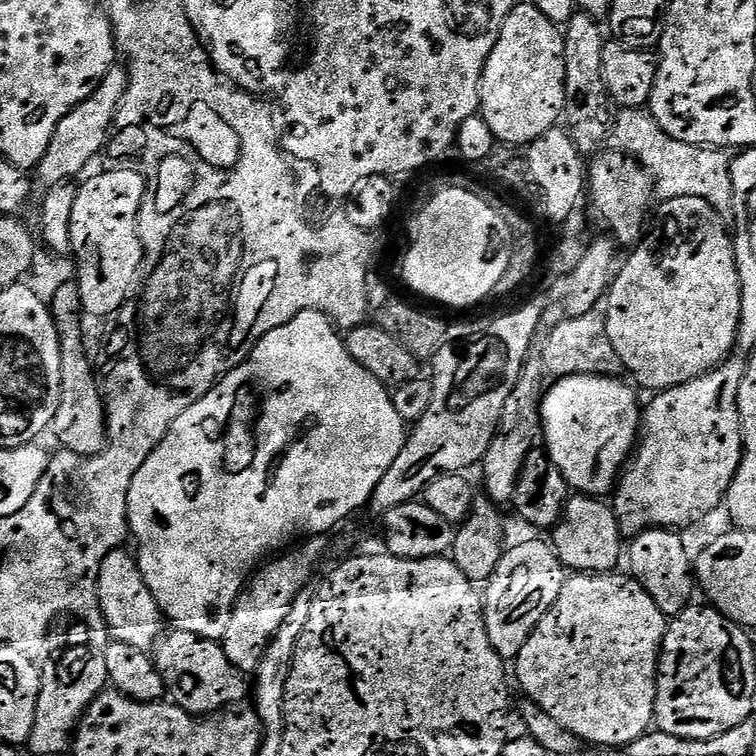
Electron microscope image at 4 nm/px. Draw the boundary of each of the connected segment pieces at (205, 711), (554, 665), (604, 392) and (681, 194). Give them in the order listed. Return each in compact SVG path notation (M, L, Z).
M183 626L173 629L157 642L154 651L156 669L162 674L167 695L194 716L209 717L239 705L247 692L249 695L250 684L244 681L245 673L233 666L224 653L223 643L208 640Z
M620 570L610 572L578 572L569 575L565 579L562 586L562 594L558 594L558 598L554 602L554 606L550 606L550 610L542 618L542 622L538 622L538 626L534 630L534 634L530 634L530 638L526 642L526 646L522 646L522 650L516 655L514 667L516 667L516 676L514 672L514 680L524 687L524 696L532 700L538 706L542 706L542 710L546 710L546 714L550 714L557 720L562 722L562 726L566 726L566 730L581 740L592 744L605 744L608 748L620 748L632 744L638 738L642 738L645 732L653 727L656 719L656 665L660 659L660 647L664 641L664 633L668 631L669 621L666 619L664 611L658 606L658 602L654 602L654 598L648 591L644 589L643 584L631 574L623 576Z
M564 374L559 377L561 380L556 385L549 387L544 393L544 399L540 404L540 416L543 424L542 440L548 443L548 450L552 463L558 466L558 470L568 480L569 489L575 490L577 493L585 496L595 496L604 498L615 489L618 483L618 477L621 475L622 469L629 463L630 457L633 455L634 449L638 444L638 433L642 428L642 400L636 397L637 389L633 387L627 379L619 380L621 377L616 374Z
M625 108L617 111L610 136L614 144L616 140L615 147L619 151L625 152L627 156L632 156L652 175L654 196L657 201L663 202L674 198L702 198L719 214L721 220L728 222L733 219L732 161L734 156L731 151L723 148L705 148L699 144L678 142L674 138L670 138L670 134L666 134L666 130L662 130L662 126L658 126L658 122L652 117L651 111L644 108Z

